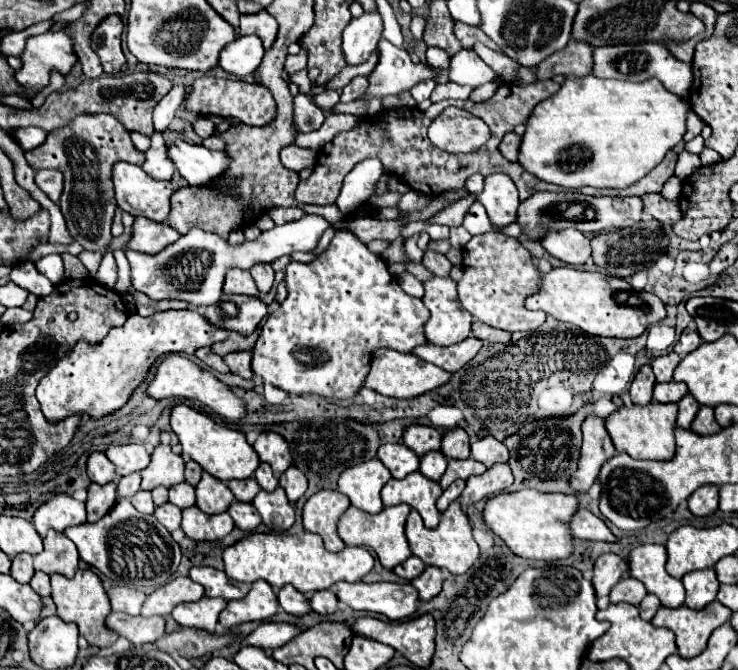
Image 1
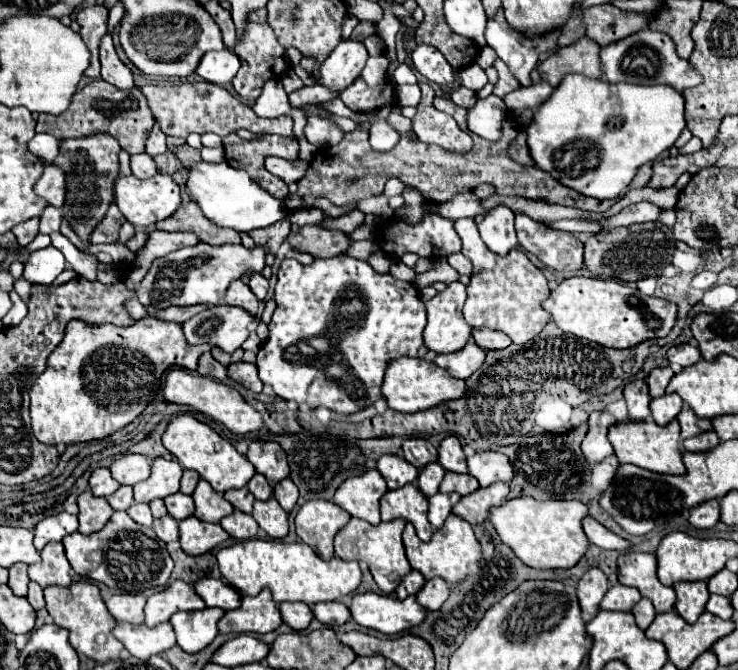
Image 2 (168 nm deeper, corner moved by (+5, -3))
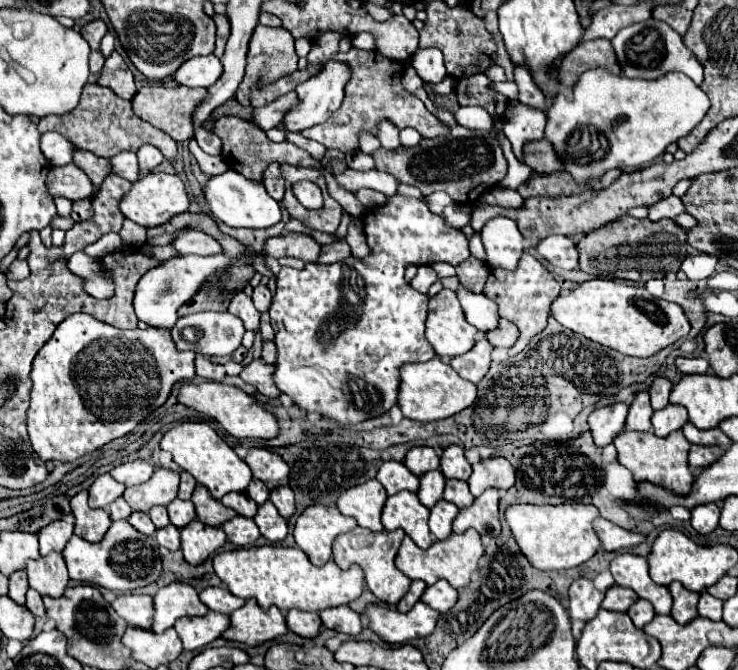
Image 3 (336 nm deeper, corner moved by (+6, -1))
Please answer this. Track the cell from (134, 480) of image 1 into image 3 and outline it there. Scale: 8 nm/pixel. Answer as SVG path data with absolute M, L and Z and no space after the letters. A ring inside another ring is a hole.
M120 497L118 501L114 501L114 503L108 507L108 513L110 513L110 519L112 519L112 521L118 521L118 519L128 519L130 513L132 513L132 509L130 509L130 505L126 505L124 497Z

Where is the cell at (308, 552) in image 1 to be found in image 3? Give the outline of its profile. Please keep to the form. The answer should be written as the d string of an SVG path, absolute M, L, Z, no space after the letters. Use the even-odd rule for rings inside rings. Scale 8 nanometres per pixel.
M264 545L222 551L214 557L214 571L232 595L242 599L254 597L262 609L276 605L280 611L300 609L318 613L328 607L348 605L364 591L364 573L356 565L348 571L338 569L334 561L328 561L322 567L314 567L306 553L298 547Z

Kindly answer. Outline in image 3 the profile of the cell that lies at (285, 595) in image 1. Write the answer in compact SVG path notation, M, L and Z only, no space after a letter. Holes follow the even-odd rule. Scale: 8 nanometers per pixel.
M292 609L286 615L286 621L288 621L290 631L294 631L296 635L306 637L306 639L314 639L322 629L322 621L320 621L318 613L298 613L298 609Z

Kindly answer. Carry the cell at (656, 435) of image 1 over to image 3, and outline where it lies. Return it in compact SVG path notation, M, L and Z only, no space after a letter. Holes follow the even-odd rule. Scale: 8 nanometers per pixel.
M622 431L614 445L618 449L618 461L632 471L634 479L638 483L648 481L652 485L664 487L666 491L674 495L688 495L694 483L694 473L688 465L688 451L690 443L682 435L682 431L670 433L670 437L656 437L654 433L634 433L634 431Z

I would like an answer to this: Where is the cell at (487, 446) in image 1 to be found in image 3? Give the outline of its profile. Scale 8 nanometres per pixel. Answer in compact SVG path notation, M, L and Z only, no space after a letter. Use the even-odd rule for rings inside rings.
M494 457L494 459L484 459L480 463L472 465L472 477L468 479L470 493L474 497L482 495L486 489L510 489L516 481L516 471L510 465L508 459L504 457Z

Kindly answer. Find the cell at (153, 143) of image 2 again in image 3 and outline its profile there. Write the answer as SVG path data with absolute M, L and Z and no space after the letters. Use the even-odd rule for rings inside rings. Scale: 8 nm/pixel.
M144 145L142 149L138 149L136 155L138 155L140 173L144 173L144 171L152 171L152 169L156 169L156 167L164 161L162 153L158 153L158 149L154 149L152 145Z

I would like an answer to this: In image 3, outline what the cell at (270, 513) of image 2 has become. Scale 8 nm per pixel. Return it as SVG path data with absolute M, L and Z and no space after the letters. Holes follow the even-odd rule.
M266 501L258 507L258 513L254 517L262 537L266 537L270 543L280 543L286 537L286 519L276 511L276 507Z

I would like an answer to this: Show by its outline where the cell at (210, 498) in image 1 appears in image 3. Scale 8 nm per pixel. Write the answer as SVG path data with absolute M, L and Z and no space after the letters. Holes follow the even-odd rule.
M198 485L198 489L194 491L194 497L192 497L192 503L196 507L198 521L202 521L204 525L210 525L210 527L222 527L222 523L230 521L236 515L232 509L226 509L220 501L210 497L210 493L204 485Z

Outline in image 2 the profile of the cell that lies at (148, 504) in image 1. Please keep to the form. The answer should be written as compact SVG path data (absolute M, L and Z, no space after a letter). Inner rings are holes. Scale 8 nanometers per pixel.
M133 503L133 505L127 509L127 513L129 513L129 517L131 517L133 521L137 521L137 523L141 523L141 525L145 525L145 527L151 527L151 523L153 523L151 509L149 509L147 503Z

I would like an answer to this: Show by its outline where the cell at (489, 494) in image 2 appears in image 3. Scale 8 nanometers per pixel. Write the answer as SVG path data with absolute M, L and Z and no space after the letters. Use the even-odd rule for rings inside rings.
M486 489L470 509L460 509L458 517L454 519L452 531L464 533L466 529L476 529L480 535L492 535L498 537L502 531L500 525L500 513L498 513L498 501L500 491L498 489Z

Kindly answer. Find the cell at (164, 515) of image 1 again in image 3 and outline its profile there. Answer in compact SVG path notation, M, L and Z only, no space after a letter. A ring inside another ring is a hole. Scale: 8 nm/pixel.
M168 525L166 529L156 531L156 541L160 547L166 547L168 551L180 549L180 531L174 525Z

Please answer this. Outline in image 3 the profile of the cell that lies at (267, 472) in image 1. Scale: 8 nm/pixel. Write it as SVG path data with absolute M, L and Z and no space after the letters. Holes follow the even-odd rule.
M252 479L252 483L248 485L248 497L252 497L258 505L262 505L262 503L266 503L268 501L268 489L266 489L266 485L262 483L262 481L258 481L258 479Z

